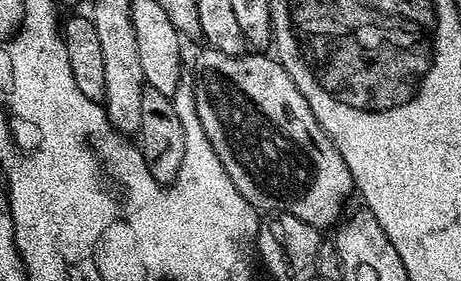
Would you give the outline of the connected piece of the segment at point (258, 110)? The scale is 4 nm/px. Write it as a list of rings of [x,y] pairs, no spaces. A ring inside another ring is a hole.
[[[210,47],[204,48],[204,50],[203,54],[199,53],[196,56],[195,116],[197,124],[203,129],[205,140],[211,144],[211,150],[217,151],[216,158],[227,172],[227,178],[233,179],[233,187],[237,187],[237,191],[250,205],[255,206],[256,210],[267,209],[265,211],[288,213],[316,227],[331,224],[334,226],[344,216],[343,204],[346,203],[347,196],[353,193],[355,181],[351,177],[349,167],[345,167],[345,159],[341,159],[341,151],[337,151],[337,147],[331,142],[329,135],[321,127],[321,123],[317,123],[309,103],[305,103],[305,95],[301,95],[301,91],[297,91],[297,83],[293,83],[293,79],[289,79],[289,71],[285,71],[285,67],[280,65],[274,56],[263,57],[267,55],[259,51],[251,51],[238,57],[237,55],[225,55]]]

